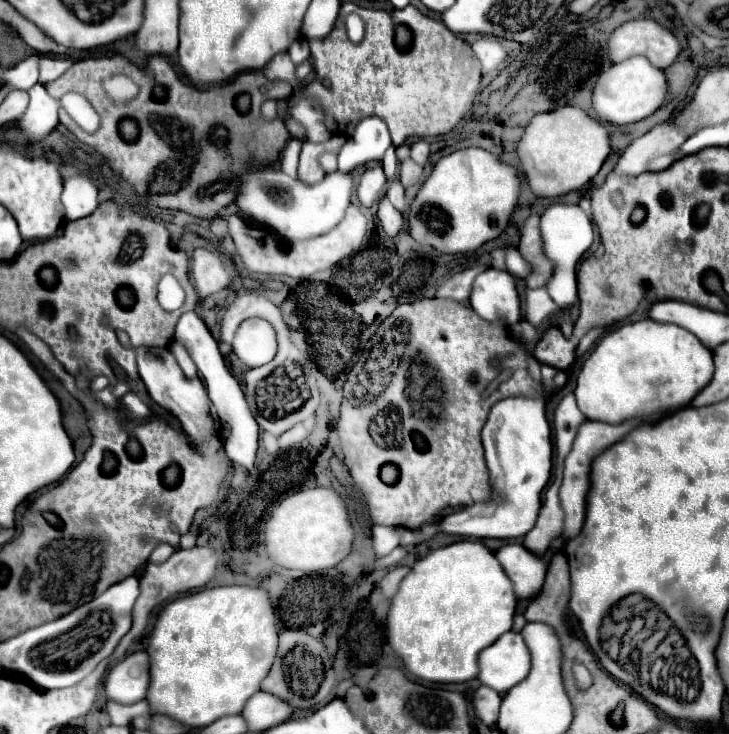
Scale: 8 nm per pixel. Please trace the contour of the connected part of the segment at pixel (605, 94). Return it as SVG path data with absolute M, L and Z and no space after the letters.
M633 56L629 60L613 64L599 74L597 84L593 88L593 110L595 110L597 122L613 124L613 126L639 122L651 116L663 104L665 90L667 90L667 82L665 82L663 70L653 68L649 60L641 56Z

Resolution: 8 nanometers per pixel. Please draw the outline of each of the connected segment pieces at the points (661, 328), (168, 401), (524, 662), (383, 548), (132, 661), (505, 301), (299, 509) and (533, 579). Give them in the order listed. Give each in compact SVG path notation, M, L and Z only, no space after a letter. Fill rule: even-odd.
M639 320L633 324L625 324L607 332L597 346L591 350L589 358L583 362L583 368L577 376L575 398L579 402L579 410L587 420L607 422L607 424L623 424L633 418L647 418L653 414L663 414L667 410L687 406L713 378L713 354L705 348L697 336L679 326L655 322L655 320Z
M139 348L137 350L138 373L151 396L153 402L157 402L161 408L171 412L183 426L183 432L193 438L195 442L203 444L209 438L213 438L215 432L215 414L213 414L213 404L207 396L207 390L199 378L187 378L179 364L175 362L173 354L163 348Z
M505 632L479 654L479 682L505 694L529 674L529 650L517 632Z
M371 526L371 542L373 542L373 552L377 558L387 556L393 548L399 546L399 528L391 526Z
M133 652L117 662L103 684L105 696L117 704L135 704L145 698L149 686L149 658L145 652Z
M487 268L481 272L471 290L471 308L485 322L503 322L507 326L521 320L519 294L515 290L515 280L505 270Z
M311 488L301 490L273 506L263 524L263 536L265 552L275 566L301 572L317 572L333 568L349 554L355 532L347 518L345 502L339 494L333 488Z
M507 544L499 548L495 556L513 582L517 598L529 598L541 590L547 566L541 562L539 556L533 556L521 544Z

